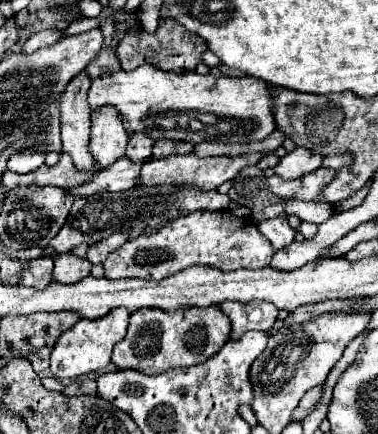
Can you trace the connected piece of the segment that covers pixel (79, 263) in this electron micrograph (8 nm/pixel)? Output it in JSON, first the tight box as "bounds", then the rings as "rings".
{"bounds":[53,253,91,283],"rings":[[[71,253],[57,255],[53,277],[59,283],[77,283],[91,273],[91,263],[85,257],[73,257]]]}

